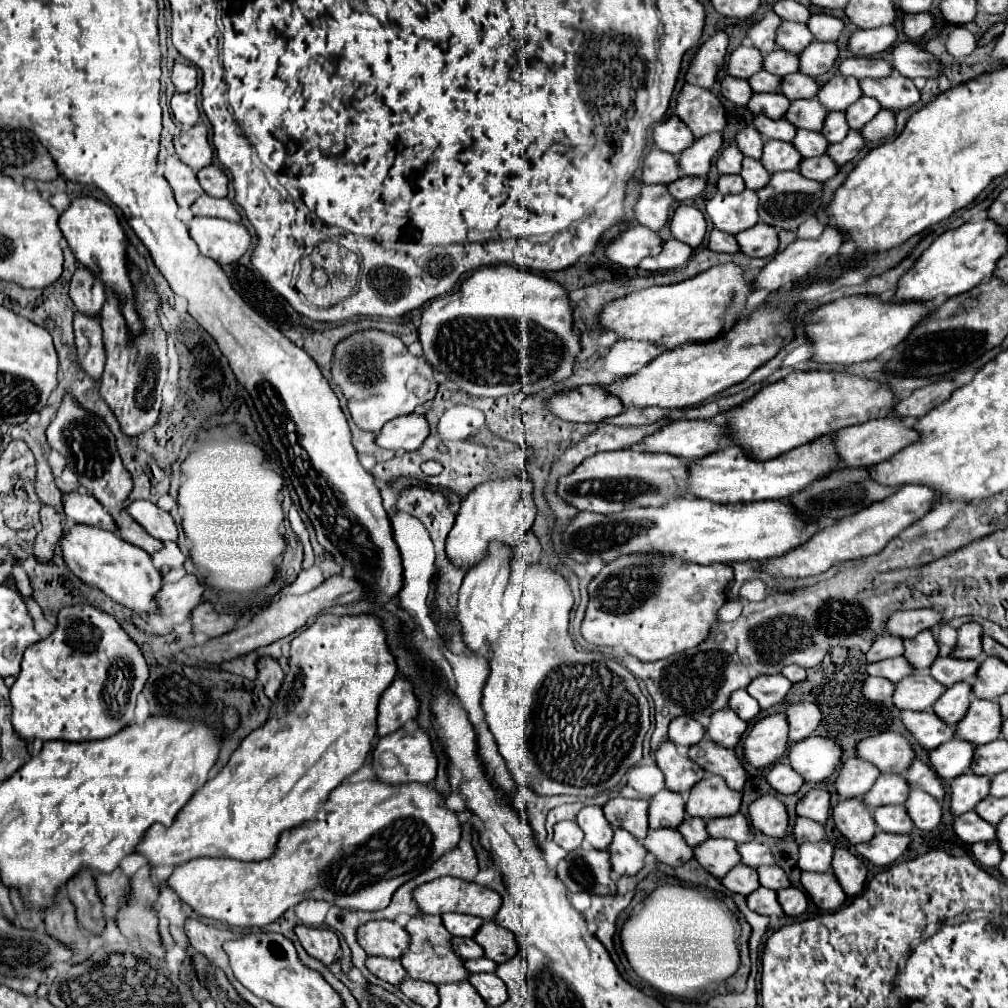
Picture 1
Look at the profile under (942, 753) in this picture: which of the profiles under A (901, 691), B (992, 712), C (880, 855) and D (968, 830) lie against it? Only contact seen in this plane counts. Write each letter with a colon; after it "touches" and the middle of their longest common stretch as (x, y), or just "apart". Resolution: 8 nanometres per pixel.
A: apart
B: touches (964, 739)
C: apart
D: apart

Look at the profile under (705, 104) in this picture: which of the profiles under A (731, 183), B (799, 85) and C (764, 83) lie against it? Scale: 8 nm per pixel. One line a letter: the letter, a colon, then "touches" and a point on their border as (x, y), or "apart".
A: apart
B: apart
C: apart

